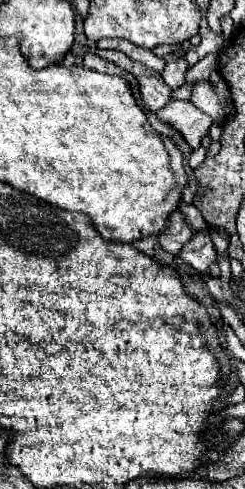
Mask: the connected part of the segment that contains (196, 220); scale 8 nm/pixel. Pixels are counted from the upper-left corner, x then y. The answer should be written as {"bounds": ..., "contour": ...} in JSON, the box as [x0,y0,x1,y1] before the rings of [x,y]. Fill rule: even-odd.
{"bounds":[180,203,208,231],"contour":[[[180,203],[180,211],[182,213],[186,213],[188,217],[188,223],[196,229],[196,231],[204,231],[204,229],[208,229],[208,223],[204,221],[204,217],[202,217],[202,213],[200,213],[200,209],[196,209],[194,205],[188,205],[188,203]]]}

